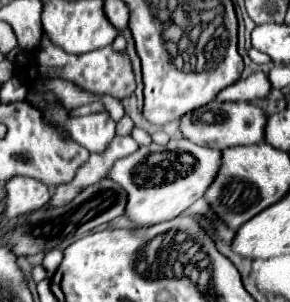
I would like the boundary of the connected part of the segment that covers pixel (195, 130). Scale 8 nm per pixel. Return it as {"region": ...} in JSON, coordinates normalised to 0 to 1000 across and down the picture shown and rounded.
{"region":[[[731,331],[703,344],[697,358],[676,358],[669,371],[648,371],[641,384],[621,391],[621,437],[641,464],[738,490],[738,497],[772,497],[793,483],[848,483],[848,477],[883,477],[910,464],[910,417],[917,417],[917,377],[855,338],[752,338]]]}

